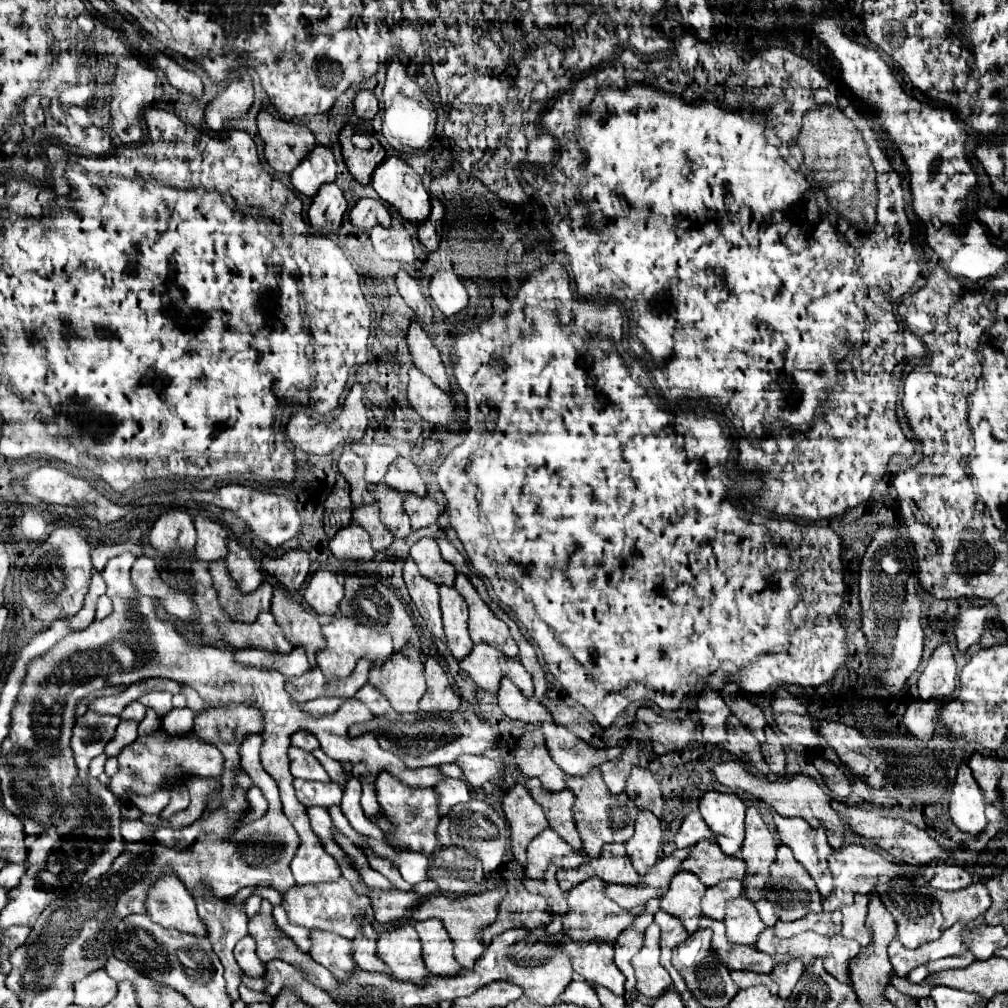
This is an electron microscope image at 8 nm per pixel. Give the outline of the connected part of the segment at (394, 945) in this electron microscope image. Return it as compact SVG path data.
M406 924L378 934L378 954L390 966L396 980L416 982L416 986L424 986L424 982L428 982L430 974L424 966L422 946L414 926Z

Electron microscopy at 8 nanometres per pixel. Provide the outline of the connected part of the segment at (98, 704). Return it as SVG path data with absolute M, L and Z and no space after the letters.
M124 692L120 696L106 696L106 698L94 700L88 708L96 710L98 714L120 714L128 704L138 700L138 696L140 694L136 694L136 692Z

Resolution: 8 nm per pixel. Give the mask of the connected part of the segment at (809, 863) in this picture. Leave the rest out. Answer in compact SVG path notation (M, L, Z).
M774 814L774 822L782 844L792 848L794 858L808 870L808 874L820 886L822 898L828 898L832 888L822 890L822 886L828 888L832 884L828 858L832 856L834 850L826 840L826 830L812 828L802 818L784 818L780 814Z

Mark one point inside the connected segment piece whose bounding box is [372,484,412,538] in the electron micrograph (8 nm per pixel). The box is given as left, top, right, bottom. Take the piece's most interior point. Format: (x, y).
(392, 513)

